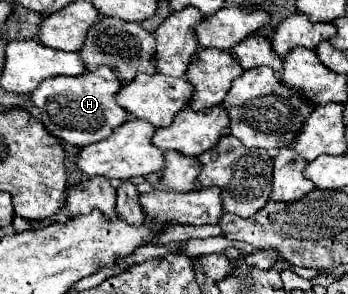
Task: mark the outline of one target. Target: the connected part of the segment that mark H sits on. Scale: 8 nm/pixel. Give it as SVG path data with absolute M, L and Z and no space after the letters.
M98 67L96 71L86 71L76 77L52 77L44 79L32 93L30 99L40 111L40 121L52 133L54 137L76 145L92 145L102 139L106 139L114 127L122 125L124 121L132 119L124 109L120 109L114 101L116 91L120 91L120 81L114 73L114 69L108 67Z

